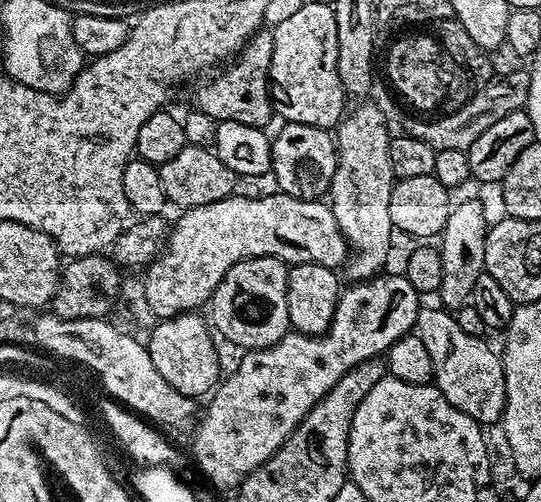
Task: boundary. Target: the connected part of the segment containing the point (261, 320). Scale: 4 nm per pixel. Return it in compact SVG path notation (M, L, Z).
M249 257L235 263L227 275L223 275L211 298L212 328L231 344L238 345L241 351L266 349L279 343L291 329L287 311L289 271L290 266L277 257Z

